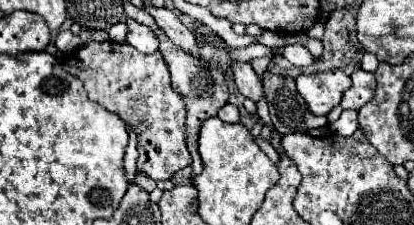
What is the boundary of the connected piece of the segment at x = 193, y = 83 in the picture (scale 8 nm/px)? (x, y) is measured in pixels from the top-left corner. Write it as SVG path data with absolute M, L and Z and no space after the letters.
M157 35L159 37L159 47L161 47L161 53L169 65L169 71L171 71L171 79L173 79L173 87L175 91L179 91L179 95L183 97L185 101L185 107L187 107L187 147L189 147L189 153L193 157L193 163L191 163L191 181L193 177L197 177L203 169L203 161L201 161L201 155L197 155L197 137L199 137L199 129L203 125L205 119L209 117L215 117L217 111L227 103L227 97L229 97L229 91L227 91L227 85L223 81L223 67L221 67L221 61L219 57L215 55L215 47L209 43L209 41L201 41L199 39L199 47L201 47L201 59L195 59L191 57L189 53L181 51L179 47L175 47L167 37L163 35Z

